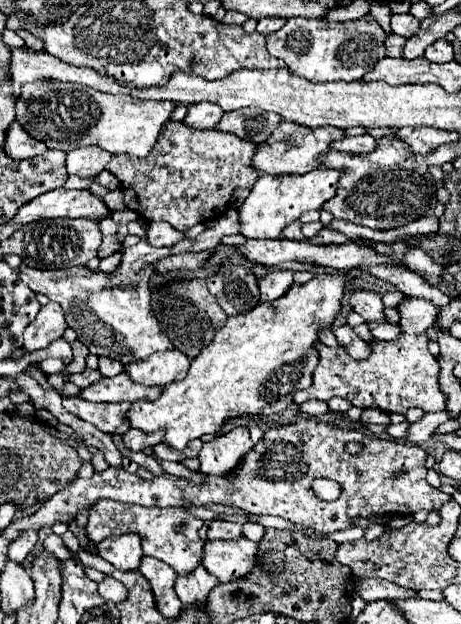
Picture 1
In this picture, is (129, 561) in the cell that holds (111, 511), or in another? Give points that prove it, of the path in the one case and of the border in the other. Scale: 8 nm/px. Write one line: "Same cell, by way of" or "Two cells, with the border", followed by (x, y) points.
Two cells, with the border (96, 545), (112, 536), (136, 533), (141, 538), (143, 557)

